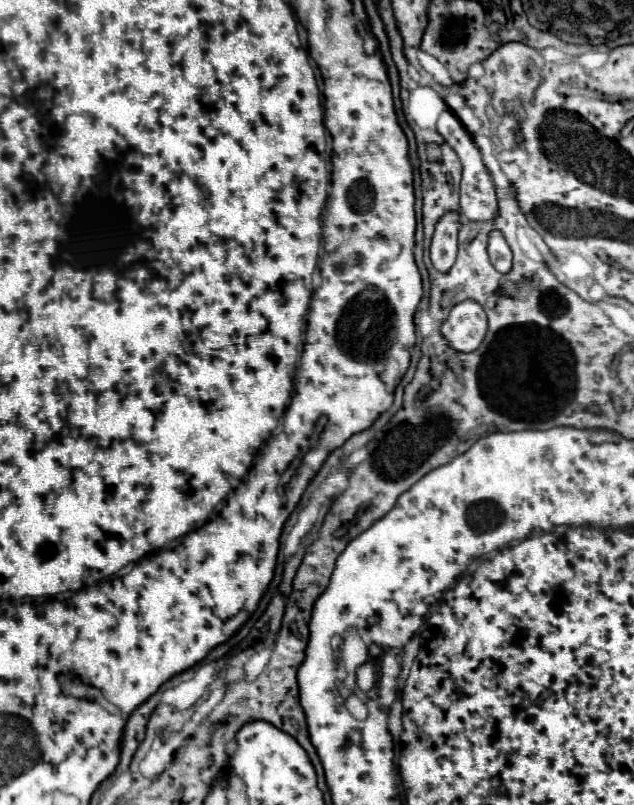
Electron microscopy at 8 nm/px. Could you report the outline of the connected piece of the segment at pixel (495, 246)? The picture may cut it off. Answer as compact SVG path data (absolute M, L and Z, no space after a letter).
M492 230L490 238L488 238L488 256L494 264L494 268L498 268L500 272L508 272L512 266L512 252L502 236L500 230Z

